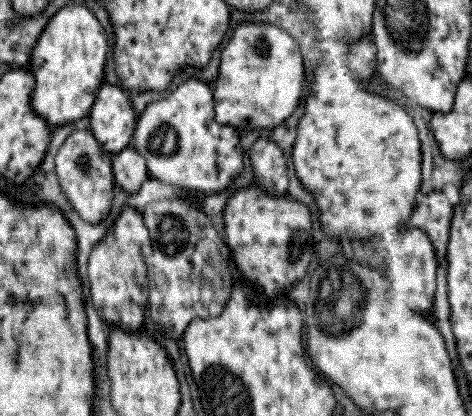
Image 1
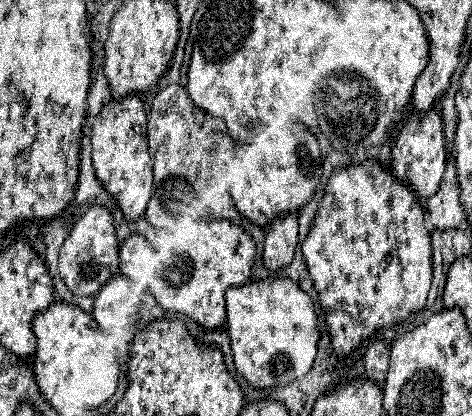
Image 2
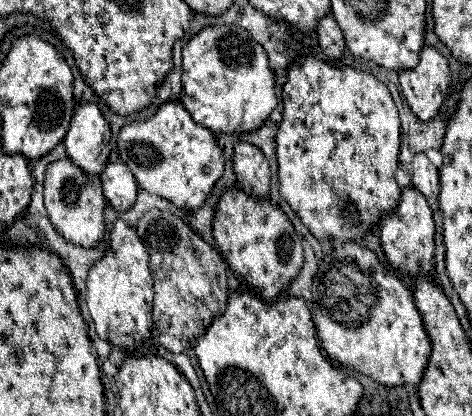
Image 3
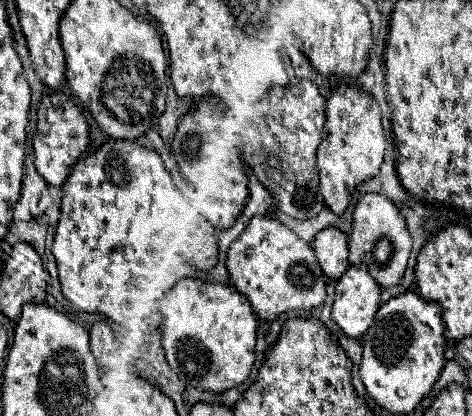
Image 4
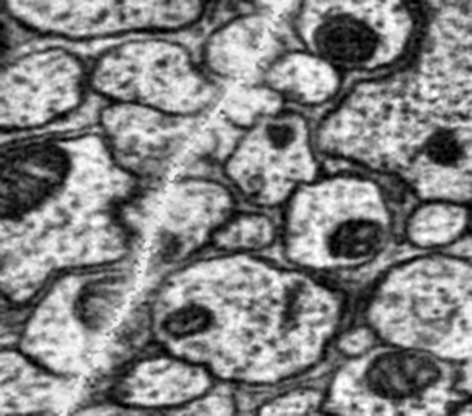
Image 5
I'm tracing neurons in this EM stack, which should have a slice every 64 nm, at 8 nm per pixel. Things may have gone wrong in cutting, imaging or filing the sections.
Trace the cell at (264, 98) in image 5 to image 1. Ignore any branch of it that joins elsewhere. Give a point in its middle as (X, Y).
(129, 169)

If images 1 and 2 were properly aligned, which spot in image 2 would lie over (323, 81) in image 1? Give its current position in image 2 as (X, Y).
(335, 329)

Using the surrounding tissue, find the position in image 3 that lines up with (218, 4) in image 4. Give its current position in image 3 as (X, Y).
(278, 395)

